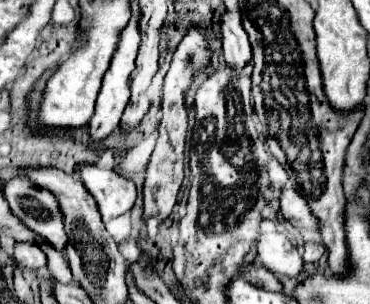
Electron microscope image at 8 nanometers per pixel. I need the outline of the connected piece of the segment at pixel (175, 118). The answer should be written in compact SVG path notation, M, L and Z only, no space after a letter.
M189 28L187 36L181 40L177 50L173 52L171 58L171 68L165 76L165 86L163 86L163 102L161 102L161 124L159 124L159 138L157 146L151 154L151 162L147 166L147 176L145 176L145 186L143 186L143 196L145 196L145 212L143 220L149 220L155 216L159 222L167 220L171 214L175 202L177 202L177 192L183 182L183 164L185 164L185 136L187 136L187 112L185 112L185 90L191 84L191 78L195 70L205 66L211 58L211 52L207 50L207 42L203 38L203 30L199 28Z

